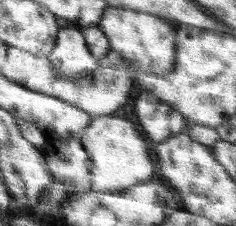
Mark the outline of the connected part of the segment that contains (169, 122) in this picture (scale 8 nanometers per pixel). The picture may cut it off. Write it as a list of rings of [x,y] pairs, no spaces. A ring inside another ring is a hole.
[[[149,91],[139,94],[131,110],[151,144],[164,142],[188,128],[188,121],[179,112]]]

